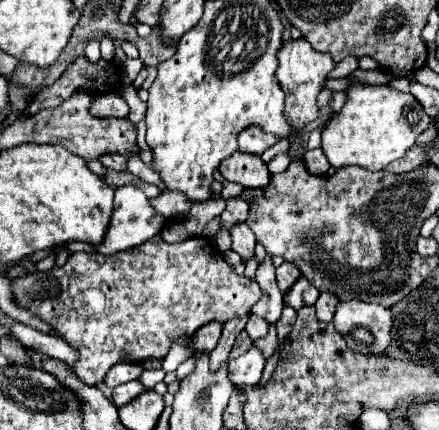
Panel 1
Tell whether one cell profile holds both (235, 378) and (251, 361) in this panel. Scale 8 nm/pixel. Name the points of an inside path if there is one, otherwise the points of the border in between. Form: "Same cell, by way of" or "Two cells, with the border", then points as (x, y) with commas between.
Same cell, by way of (243, 364)

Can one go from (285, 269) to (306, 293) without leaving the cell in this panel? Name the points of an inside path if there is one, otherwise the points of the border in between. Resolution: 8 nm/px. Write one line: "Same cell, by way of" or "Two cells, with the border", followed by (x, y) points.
Two cells, with the border (284, 296), (290, 291), (290, 288), (294, 286), (294, 284), (301, 277)

